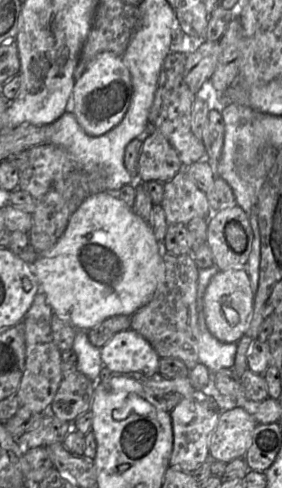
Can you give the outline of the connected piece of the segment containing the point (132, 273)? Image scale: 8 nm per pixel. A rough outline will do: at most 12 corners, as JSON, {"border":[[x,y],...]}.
{"border":[[118,191],[89,196],[31,271],[89,331],[151,301],[162,244]]}

